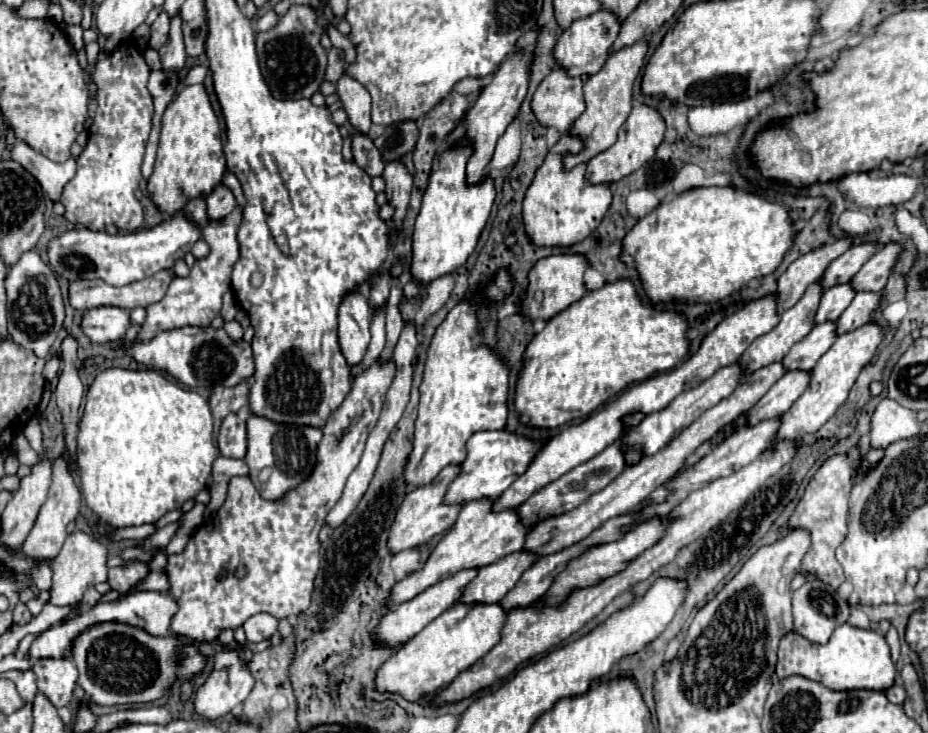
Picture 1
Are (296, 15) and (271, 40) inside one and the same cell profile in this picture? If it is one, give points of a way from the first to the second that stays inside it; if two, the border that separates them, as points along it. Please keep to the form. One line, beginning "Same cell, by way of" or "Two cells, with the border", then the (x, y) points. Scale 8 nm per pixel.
Same cell, by way of (283, 29)

